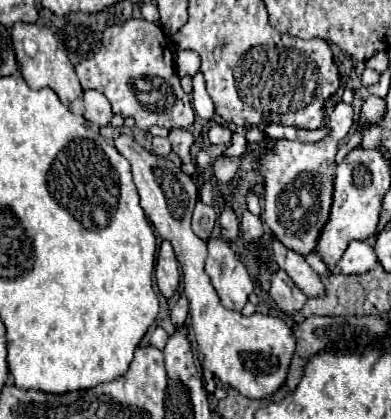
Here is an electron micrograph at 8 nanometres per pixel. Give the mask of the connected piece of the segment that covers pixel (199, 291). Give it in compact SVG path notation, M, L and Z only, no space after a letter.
M118 135L114 147L130 161L132 177L140 195L140 207L148 215L156 233L170 241L178 263L182 265L184 293L190 303L190 329L198 343L198 353L202 355L202 365L210 371L222 385L236 389L248 399L264 399L272 395L286 379L288 365L294 353L292 329L272 315L242 315L240 311L230 311L222 305L216 295L208 275L204 273L206 241L194 235L190 229L190 217L194 203L198 201L198 187L190 175L176 167L170 159L146 151L130 135Z

